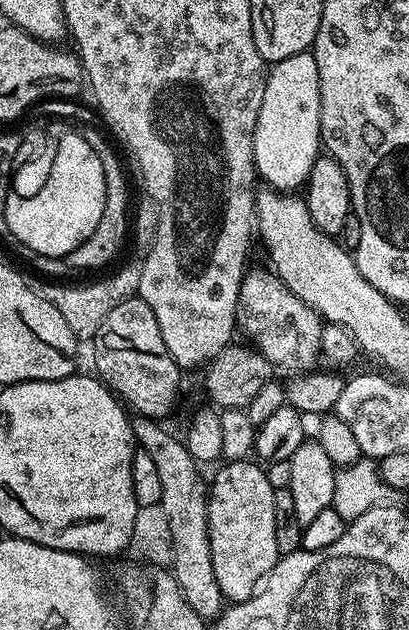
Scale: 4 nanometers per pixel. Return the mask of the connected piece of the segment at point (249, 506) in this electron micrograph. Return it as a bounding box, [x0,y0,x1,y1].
[206,460,279,603]

